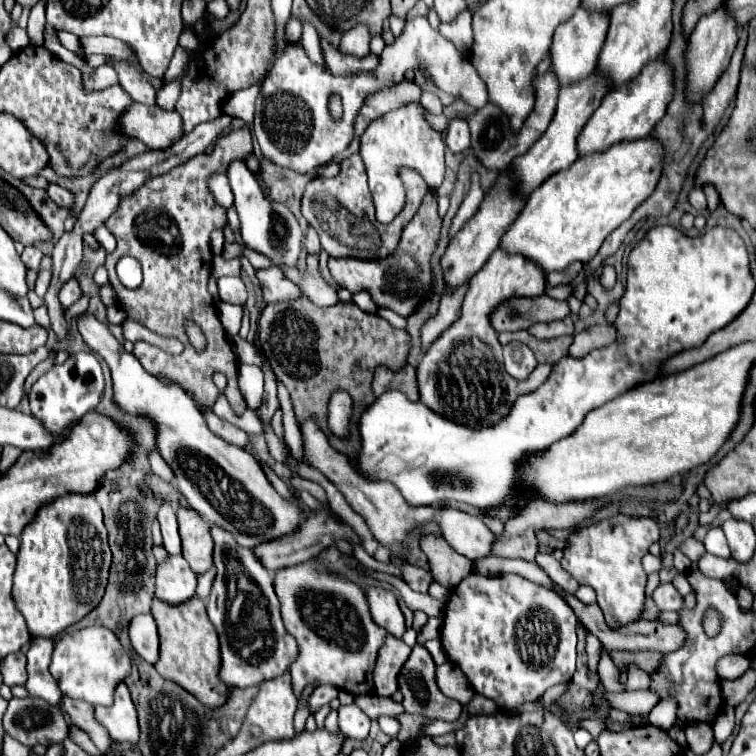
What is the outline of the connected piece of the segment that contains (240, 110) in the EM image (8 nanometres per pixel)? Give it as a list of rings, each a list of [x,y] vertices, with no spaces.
[[[256,83],[254,87],[244,89],[244,91],[238,91],[232,97],[228,97],[228,101],[224,103],[224,113],[228,117],[232,117],[232,119],[242,119],[246,123],[252,123],[254,101],[256,101],[256,95],[258,95],[260,85],[262,83]]]

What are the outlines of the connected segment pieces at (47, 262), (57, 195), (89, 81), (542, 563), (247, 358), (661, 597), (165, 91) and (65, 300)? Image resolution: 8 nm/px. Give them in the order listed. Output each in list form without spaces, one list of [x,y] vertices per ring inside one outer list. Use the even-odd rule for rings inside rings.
[[[46,256],[41,262],[35,282],[35,293],[38,297],[44,297],[46,289],[48,289],[48,283],[50,283],[50,277],[52,277],[52,258]]]
[[[50,183],[48,187],[46,187],[46,193],[48,193],[48,197],[56,203],[56,205],[62,205],[62,207],[74,207],[74,197],[72,197],[72,193],[68,193],[66,189],[62,189],[60,185],[56,185],[56,183]]]
[[[108,65],[98,67],[92,75],[82,75],[82,85],[86,87],[86,91],[100,91],[100,89],[116,85],[116,83],[118,83],[118,75]]]
[[[538,553],[534,561],[536,561],[538,567],[544,569],[544,573],[546,573],[558,587],[566,589],[568,593],[574,593],[574,591],[576,591],[578,583],[572,581],[572,577],[568,577],[568,573],[560,567],[560,563],[554,559],[552,553]]]
[[[240,335],[230,337],[230,341],[232,341],[232,345],[234,345],[234,353],[236,353],[236,357],[238,357],[240,363],[254,363],[254,365],[260,365],[262,357],[258,355],[258,349],[256,349],[254,343],[248,343],[248,341],[240,339]]]
[[[662,583],[654,595],[652,595],[654,603],[658,605],[660,611],[680,611],[684,607],[684,599],[682,595],[676,591],[676,587],[672,583]]]
[[[174,81],[174,85],[162,87],[162,89],[158,91],[158,97],[156,97],[158,107],[160,107],[160,109],[166,109],[166,111],[172,111],[178,95],[180,95],[180,83]]]
[[[70,277],[64,285],[62,285],[62,289],[60,289],[60,303],[62,303],[62,309],[66,311],[66,309],[70,309],[80,297],[82,297],[82,289],[80,289],[80,283],[78,283],[78,279],[76,277]]]

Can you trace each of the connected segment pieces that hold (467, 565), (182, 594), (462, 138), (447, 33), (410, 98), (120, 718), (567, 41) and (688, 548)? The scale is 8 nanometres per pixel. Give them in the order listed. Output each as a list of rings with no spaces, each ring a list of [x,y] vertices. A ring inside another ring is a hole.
[[[422,534],[420,547],[428,557],[432,579],[448,589],[456,587],[460,579],[472,571],[472,561],[460,557],[442,537]]]
[[[168,557],[166,563],[158,565],[156,569],[156,597],[168,605],[182,605],[192,599],[196,593],[196,573],[190,569],[184,557]]]
[[[452,121],[446,133],[446,145],[448,149],[458,155],[470,147],[470,131],[466,121]]]
[[[466,9],[452,23],[442,23],[440,33],[452,41],[460,53],[468,55],[473,43],[472,13]]]
[[[406,79],[400,85],[370,95],[370,99],[364,103],[364,109],[360,109],[360,117],[356,119],[356,137],[360,137],[366,131],[370,121],[382,117],[388,111],[400,109],[408,103],[418,103],[420,95],[422,95],[420,87],[414,81],[410,83]]]
[[[120,685],[114,695],[112,707],[96,707],[96,719],[108,729],[110,737],[118,743],[138,743],[138,717],[126,685]]]
[[[578,7],[568,21],[558,25],[550,53],[552,53],[552,71],[560,77],[560,85],[570,85],[570,83],[582,81],[584,77],[588,77],[596,71],[598,55],[600,55],[600,49],[606,41],[608,27],[610,27],[608,13],[588,11],[584,7]]]
[[[690,537],[690,539],[686,539],[682,545],[680,545],[680,551],[690,559],[690,561],[698,561],[698,557],[700,555],[704,555],[704,545],[702,545],[702,541],[698,541],[698,539],[694,539],[694,537]]]

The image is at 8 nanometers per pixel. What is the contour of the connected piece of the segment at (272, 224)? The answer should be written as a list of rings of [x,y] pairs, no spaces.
[[[234,161],[228,169],[228,179],[230,179],[232,191],[234,191],[234,207],[240,217],[240,235],[242,235],[244,245],[248,249],[268,257],[274,267],[280,267],[280,265],[298,267],[304,233],[298,225],[298,219],[292,215],[292,211],[286,205],[274,207],[274,203],[268,197],[264,197],[258,177],[246,167],[246,163]]]

